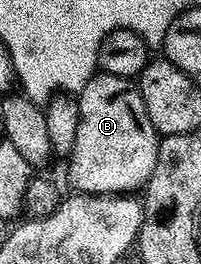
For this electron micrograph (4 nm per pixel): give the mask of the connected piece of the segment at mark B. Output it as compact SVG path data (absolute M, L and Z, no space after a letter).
M99 72L78 91L77 101L79 123L71 153L66 159L67 178L75 185L74 189L81 194L127 196L135 192L135 189L138 191L146 187L149 176L157 164L161 138L156 134L153 124L149 124L149 116L145 116L145 104L139 95L138 85L130 78Z

